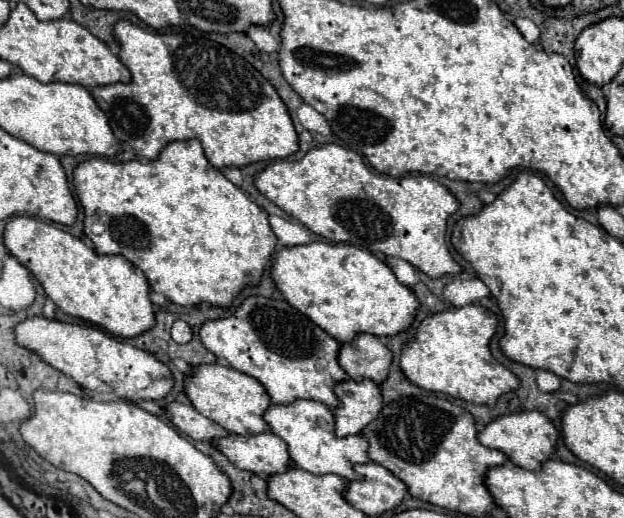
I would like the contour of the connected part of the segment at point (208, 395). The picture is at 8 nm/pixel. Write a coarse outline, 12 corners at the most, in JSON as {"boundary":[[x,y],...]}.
{"boundary":[[220,363],[192,365],[184,391],[230,433],[268,431],[266,389]]}

